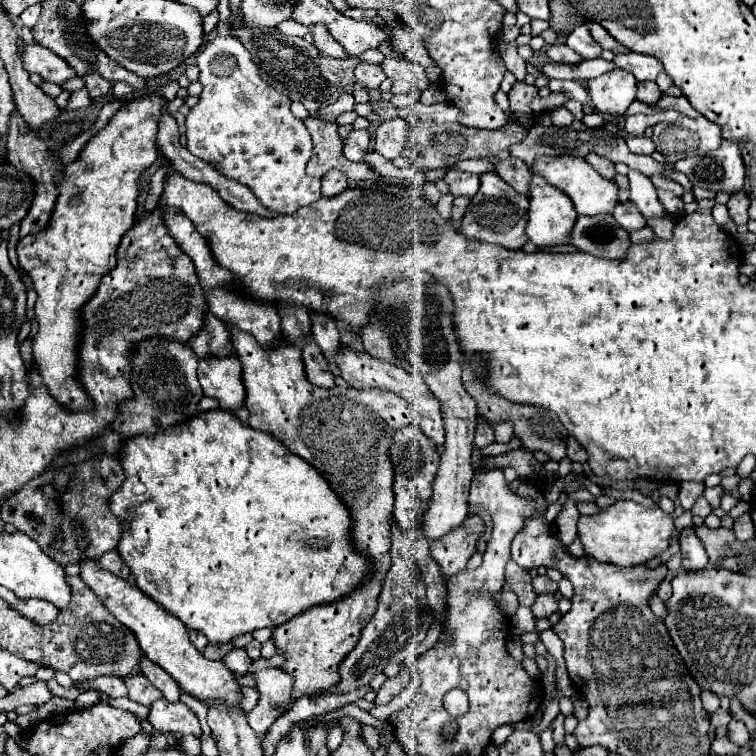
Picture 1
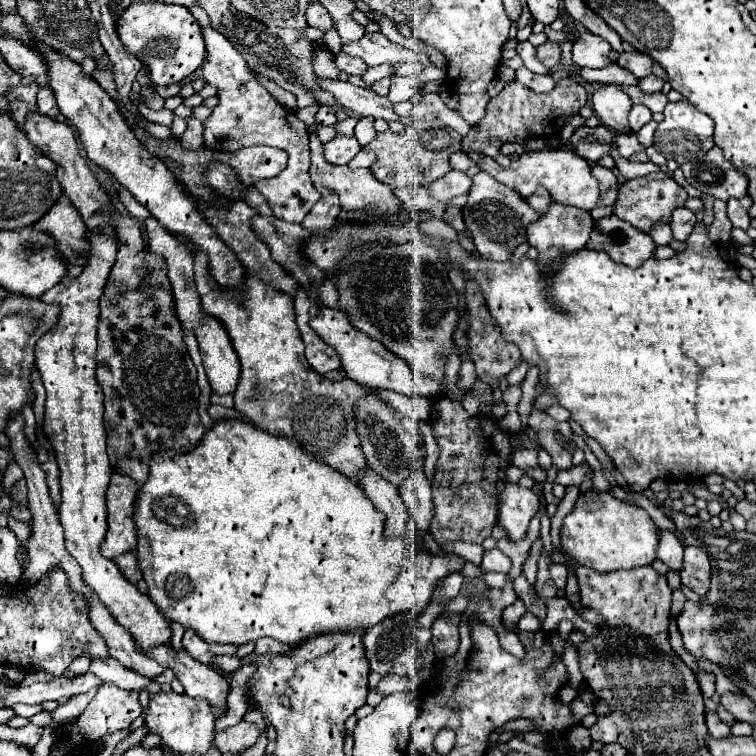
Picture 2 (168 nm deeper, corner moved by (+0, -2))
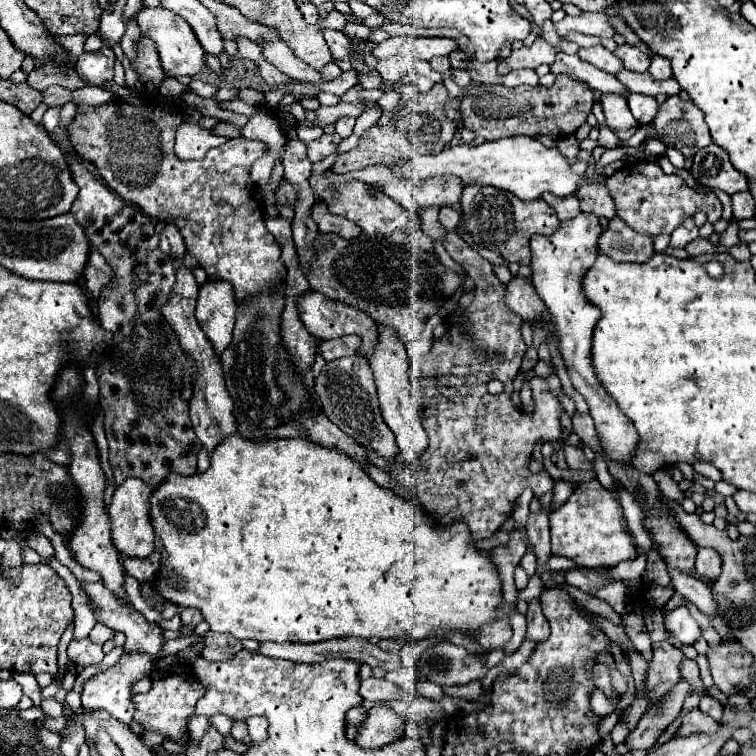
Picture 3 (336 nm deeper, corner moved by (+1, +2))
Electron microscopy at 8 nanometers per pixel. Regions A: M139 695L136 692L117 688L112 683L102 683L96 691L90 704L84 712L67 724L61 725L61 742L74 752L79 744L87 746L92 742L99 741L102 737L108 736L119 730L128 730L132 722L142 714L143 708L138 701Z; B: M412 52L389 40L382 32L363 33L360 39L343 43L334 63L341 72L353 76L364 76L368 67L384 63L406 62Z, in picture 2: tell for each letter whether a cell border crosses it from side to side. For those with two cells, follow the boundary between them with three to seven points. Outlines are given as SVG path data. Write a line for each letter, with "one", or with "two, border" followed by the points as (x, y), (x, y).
A: one
B: two, border (341, 52), (359, 57), (368, 66)

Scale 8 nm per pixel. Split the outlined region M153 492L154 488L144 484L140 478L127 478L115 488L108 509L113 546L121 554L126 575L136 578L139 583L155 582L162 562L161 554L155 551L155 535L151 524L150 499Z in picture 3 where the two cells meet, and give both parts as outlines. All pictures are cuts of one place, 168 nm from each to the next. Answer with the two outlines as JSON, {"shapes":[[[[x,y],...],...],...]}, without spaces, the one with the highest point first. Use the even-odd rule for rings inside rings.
{"shapes":[[[[127,478],[113,492],[109,505],[110,536],[113,546],[124,557],[146,558],[155,551],[155,535],[151,524],[150,499],[154,488],[143,483],[140,478]]],[[[157,551],[146,558],[122,558],[122,566],[126,575],[136,578],[139,583],[155,582],[161,562],[162,556]]]]}

